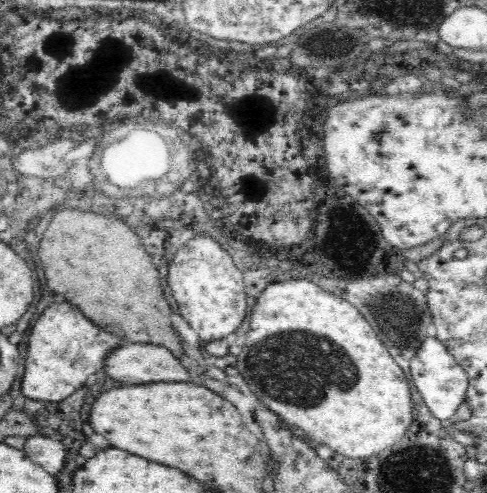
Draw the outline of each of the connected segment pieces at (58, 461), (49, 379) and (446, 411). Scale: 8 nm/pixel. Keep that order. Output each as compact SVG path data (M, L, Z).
M37 435L27 438L23 450L32 462L56 476L66 462L67 445L66 441L51 440L49 437Z
M50 304L36 320L30 332L26 355L26 372L22 378L22 394L36 401L62 402L86 384L91 374L99 374L104 360L112 350L125 344L119 334L110 334L101 326L92 324L80 310L70 304Z
M435 337L422 342L422 348L418 350L418 356L414 356L410 366L412 366L412 370L407 370L408 376L412 376L412 380L416 382L418 392L422 394L424 402L434 412L434 416L438 420L452 418L456 414L456 410L460 408L460 404L466 402L469 377L464 368L458 366L457 360Z

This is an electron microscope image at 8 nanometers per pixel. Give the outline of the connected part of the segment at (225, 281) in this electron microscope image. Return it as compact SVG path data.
M196 236L186 242L170 264L168 285L180 315L200 335L202 344L233 336L248 312L242 272L222 246L210 236Z

